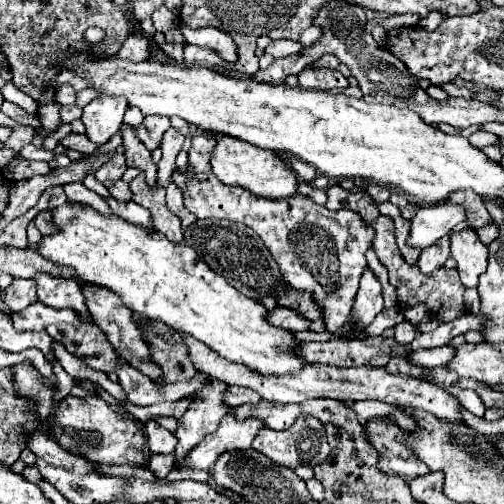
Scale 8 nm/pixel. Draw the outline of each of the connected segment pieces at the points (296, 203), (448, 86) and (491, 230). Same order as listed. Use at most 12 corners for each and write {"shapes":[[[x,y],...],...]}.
{"shapes":[[[195,135],[185,207],[251,227],[331,333],[349,321],[373,245],[357,213],[221,183]],[[453,83],[440,87],[450,97],[472,98],[474,93]],[[495,223],[479,227],[475,233],[485,245],[497,237]]]}

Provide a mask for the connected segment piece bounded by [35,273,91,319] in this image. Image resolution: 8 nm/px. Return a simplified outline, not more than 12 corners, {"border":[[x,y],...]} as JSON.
{"border":[[37,273],[39,299],[91,319],[75,281]]}

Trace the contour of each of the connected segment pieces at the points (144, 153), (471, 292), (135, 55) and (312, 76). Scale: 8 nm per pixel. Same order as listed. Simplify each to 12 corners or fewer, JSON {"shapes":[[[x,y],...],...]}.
{"shapes":[[[121,127],[127,167],[145,173],[155,185],[157,165],[149,149],[137,139],[135,131]],[[477,288],[466,289],[464,305],[468,312],[479,312]],[[129,36],[118,57],[139,62],[149,57],[148,39]],[[303,69],[303,89],[345,89],[349,81],[335,69]]]}

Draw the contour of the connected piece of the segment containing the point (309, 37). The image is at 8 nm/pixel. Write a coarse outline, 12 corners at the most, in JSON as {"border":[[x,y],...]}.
{"border":[[321,27],[301,33],[301,45],[311,47],[321,37]]}

